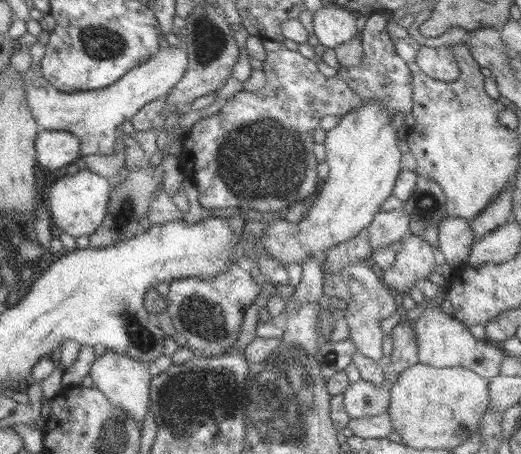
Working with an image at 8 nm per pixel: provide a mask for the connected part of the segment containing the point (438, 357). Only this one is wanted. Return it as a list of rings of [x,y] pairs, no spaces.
[[[439,306],[432,308],[418,307],[410,316],[412,329],[415,333],[417,345],[417,362],[433,368],[460,366],[476,373],[485,380],[489,380],[499,373],[500,361],[504,355],[498,344],[475,339],[466,326],[448,314],[444,314]]]

